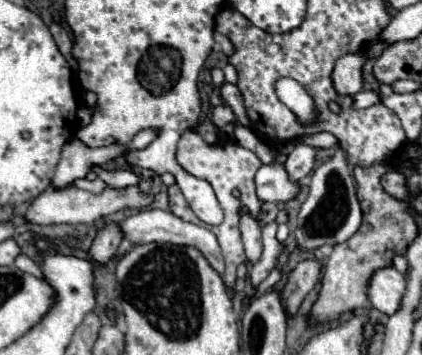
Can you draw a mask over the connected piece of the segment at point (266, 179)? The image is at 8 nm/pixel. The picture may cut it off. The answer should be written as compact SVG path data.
M278 153L275 160L268 165L262 165L256 173L256 193L260 201L270 203L286 203L300 193L300 183L288 177L284 168L286 155Z

